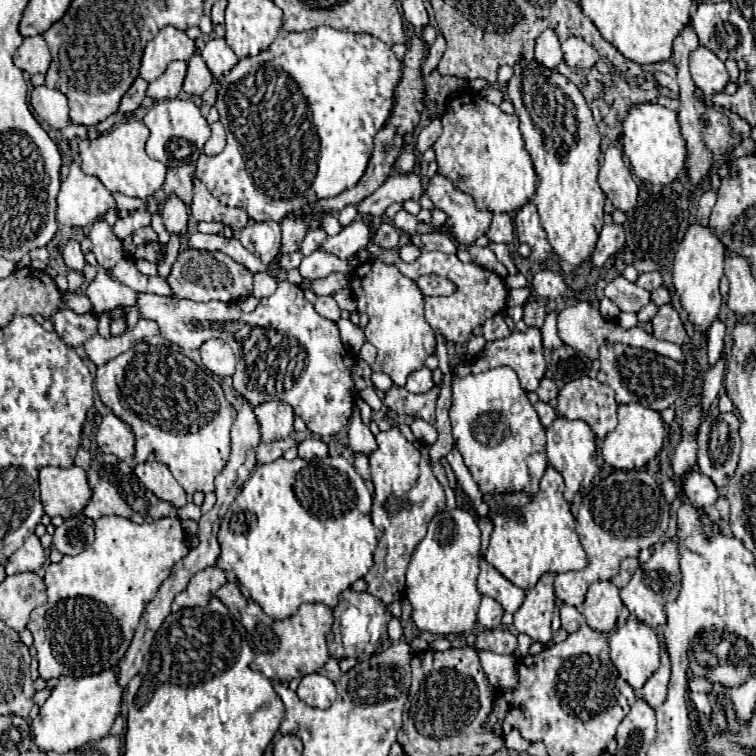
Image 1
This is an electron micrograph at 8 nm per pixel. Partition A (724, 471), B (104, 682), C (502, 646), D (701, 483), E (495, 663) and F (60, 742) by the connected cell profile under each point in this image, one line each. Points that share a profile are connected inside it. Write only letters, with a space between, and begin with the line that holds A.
A
B F
C
D
E

